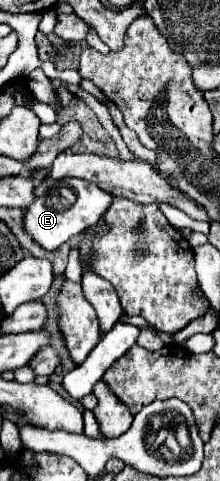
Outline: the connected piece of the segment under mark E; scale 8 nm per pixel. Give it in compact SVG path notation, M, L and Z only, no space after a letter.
M43 179L35 185L33 193L33 203L23 209L23 227L45 251L55 251L71 237L97 225L113 203L113 197L107 191L83 179L69 179L67 183L61 183L61 179Z

